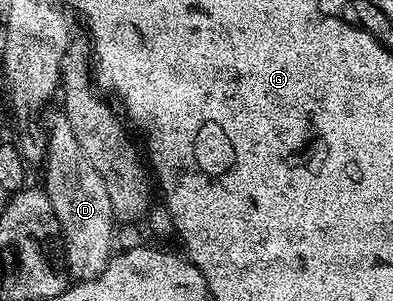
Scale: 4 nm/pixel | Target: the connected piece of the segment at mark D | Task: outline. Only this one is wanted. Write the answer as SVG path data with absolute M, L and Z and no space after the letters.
M48 109L42 115L44 132L44 184L42 190L48 196L54 209L54 217L60 226L62 258L66 270L73 280L93 279L114 254L112 247L112 223L114 216L110 209L110 197L106 194L106 183L98 177L98 169L90 165L82 145L74 138L70 123L66 121L63 110Z

